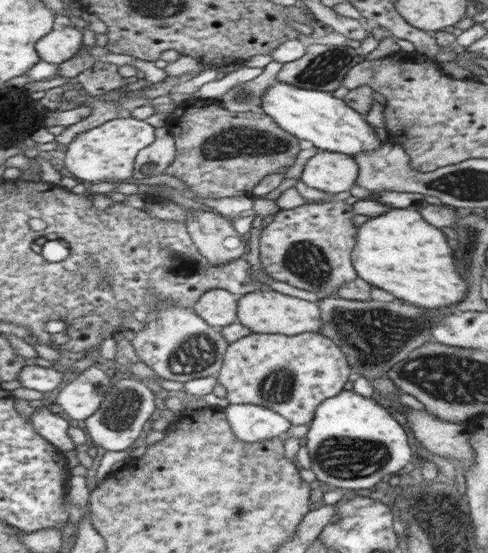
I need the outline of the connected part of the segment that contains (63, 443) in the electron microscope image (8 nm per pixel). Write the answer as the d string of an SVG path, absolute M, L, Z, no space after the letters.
M51 405L50 409L45 406L37 409L33 415L32 423L38 434L51 441L62 452L76 449L72 437L68 435L68 429L70 429L68 421L56 414L54 405Z

